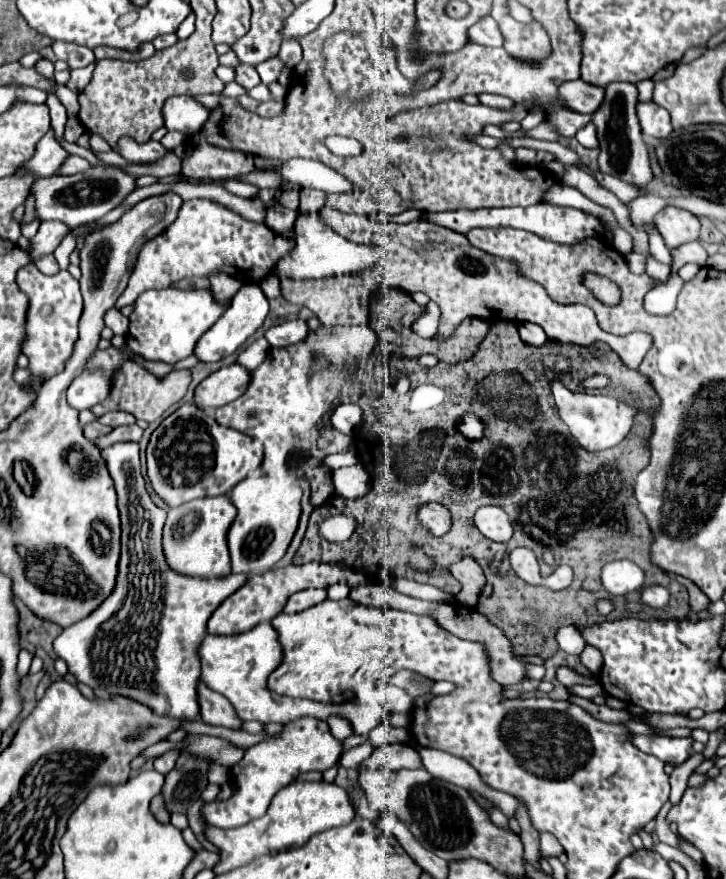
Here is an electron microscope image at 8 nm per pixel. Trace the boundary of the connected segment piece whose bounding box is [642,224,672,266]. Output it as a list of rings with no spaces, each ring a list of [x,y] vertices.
[[[644,224],[642,228],[648,232],[648,238],[650,238],[650,254],[652,254],[652,258],[658,260],[658,262],[662,262],[662,264],[668,264],[668,266],[670,266],[670,264],[672,264],[672,254],[670,254],[670,250],[666,248],[662,236],[656,232],[654,224]]]

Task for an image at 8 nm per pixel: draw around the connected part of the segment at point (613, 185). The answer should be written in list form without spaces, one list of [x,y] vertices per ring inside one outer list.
[[[594,172],[592,176],[596,178],[596,182],[598,182],[600,186],[604,186],[604,188],[606,188],[606,190],[610,190],[610,192],[614,192],[622,202],[630,202],[630,200],[634,200],[636,196],[644,194],[644,190],[642,190],[642,188],[636,188],[636,186],[632,186],[632,184],[626,184],[626,182],[618,180],[618,178],[610,176],[610,174]]]

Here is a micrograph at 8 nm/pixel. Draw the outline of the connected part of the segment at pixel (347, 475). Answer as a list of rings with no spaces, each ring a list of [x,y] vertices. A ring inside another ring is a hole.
[[[362,464],[340,468],[332,476],[336,494],[342,498],[360,498],[370,490],[370,476]]]

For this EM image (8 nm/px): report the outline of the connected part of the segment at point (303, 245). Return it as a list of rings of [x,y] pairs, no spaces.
[[[288,190],[282,192],[280,196],[280,204],[286,208],[292,208],[298,212],[296,216],[296,248],[292,250],[292,256],[286,256],[282,260],[278,260],[276,270],[272,270],[274,276],[286,276],[292,280],[304,280],[304,278],[324,278],[324,276],[336,276],[336,274],[352,274],[352,272],[360,272],[368,266],[372,266],[376,262],[376,250],[372,246],[362,246],[362,244],[354,244],[350,240],[346,240],[344,236],[340,236],[338,232],[334,232],[332,228],[328,228],[328,224],[324,224],[322,216],[318,212],[304,212],[300,210],[300,200],[298,200],[298,192],[296,190]]]

